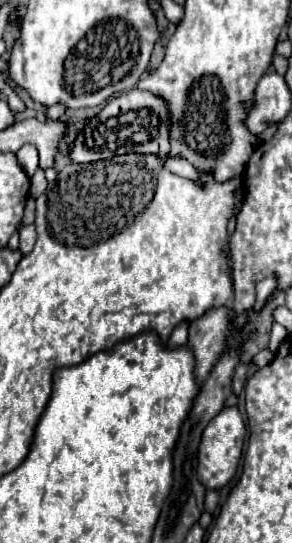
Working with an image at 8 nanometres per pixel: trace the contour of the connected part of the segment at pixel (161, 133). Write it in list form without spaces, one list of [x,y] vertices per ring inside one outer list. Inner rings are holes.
[[[136,88],[124,92],[122,96],[110,98],[106,102],[104,110],[94,120],[90,120],[82,130],[82,134],[76,138],[70,156],[72,162],[98,162],[130,152],[166,156],[170,150],[168,128],[170,128],[170,120],[166,120],[166,104],[162,104],[158,96]],[[130,112],[132,112],[132,120],[130,120]]]

